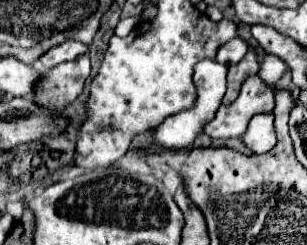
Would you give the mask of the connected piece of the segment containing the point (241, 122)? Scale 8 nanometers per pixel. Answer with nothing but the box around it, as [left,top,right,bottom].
[205,75,275,139]

